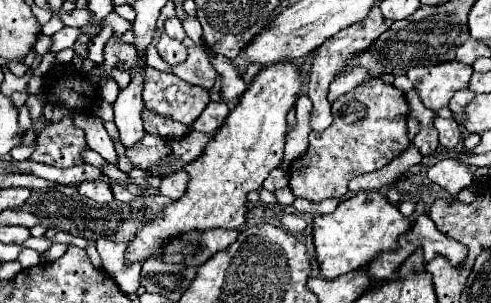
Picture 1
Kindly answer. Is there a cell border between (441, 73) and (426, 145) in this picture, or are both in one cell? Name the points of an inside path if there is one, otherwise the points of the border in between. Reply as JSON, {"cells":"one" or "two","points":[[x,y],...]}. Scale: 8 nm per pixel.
{"cells":"two","points":[[414,90],[420,95],[421,101],[424,103],[424,106],[427,106],[430,110],[433,110],[435,113],[437,113]]}

